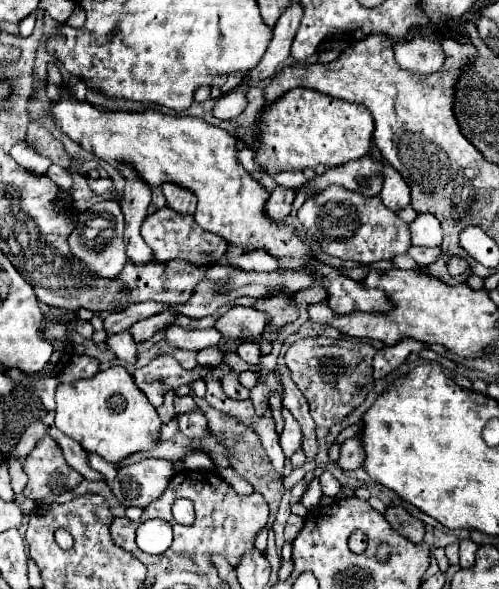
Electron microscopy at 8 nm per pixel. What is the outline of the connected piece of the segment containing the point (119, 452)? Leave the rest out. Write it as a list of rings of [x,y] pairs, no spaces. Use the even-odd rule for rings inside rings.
[[[121,364],[99,370],[93,378],[59,384],[55,398],[55,426],[77,440],[87,452],[99,454],[111,464],[119,464],[133,452],[153,450],[159,440],[161,418]]]

